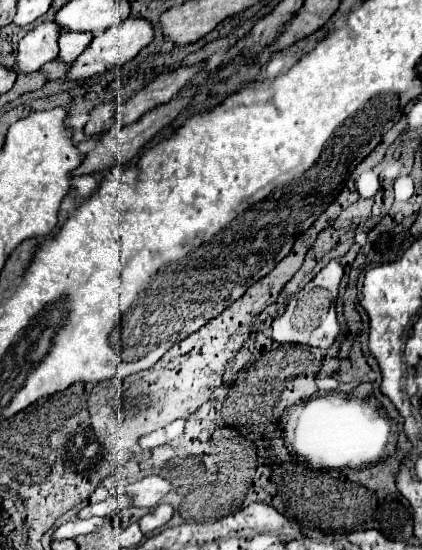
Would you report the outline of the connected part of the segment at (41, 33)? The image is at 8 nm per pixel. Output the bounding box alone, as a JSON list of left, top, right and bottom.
[16,22,60,74]

